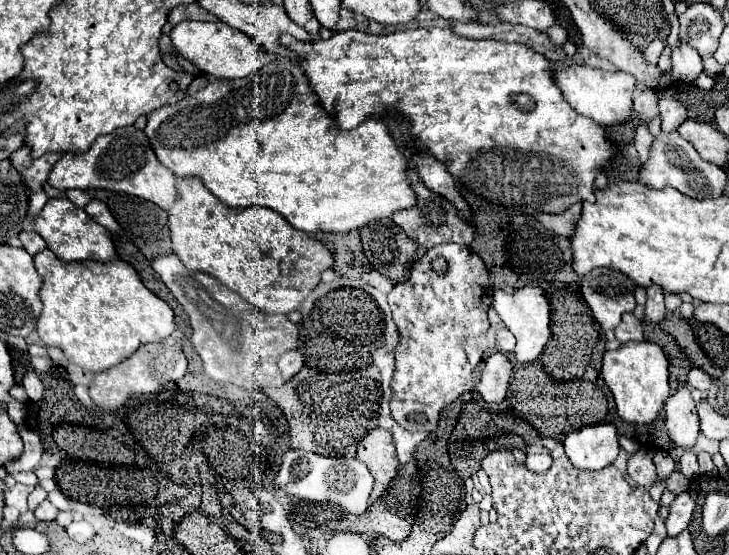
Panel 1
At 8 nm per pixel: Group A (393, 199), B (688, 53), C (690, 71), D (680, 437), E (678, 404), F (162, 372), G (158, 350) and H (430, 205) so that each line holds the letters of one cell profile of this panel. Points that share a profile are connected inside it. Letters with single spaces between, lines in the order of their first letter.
A
B C
D E
F G
H

